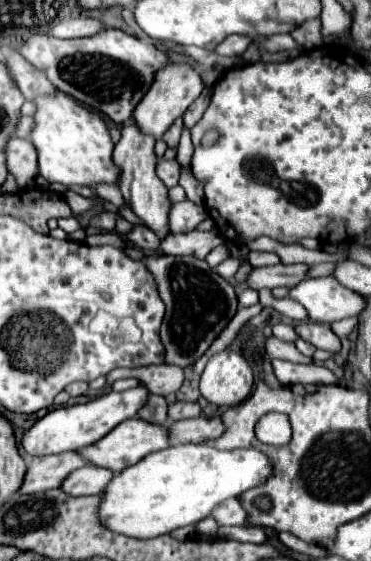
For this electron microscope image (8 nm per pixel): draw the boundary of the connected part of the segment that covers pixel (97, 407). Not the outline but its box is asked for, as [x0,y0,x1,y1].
[23,383,149,457]

